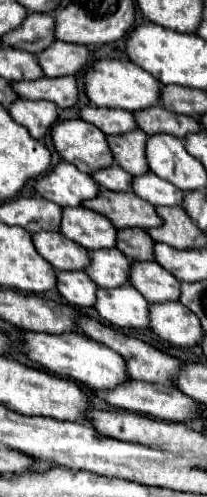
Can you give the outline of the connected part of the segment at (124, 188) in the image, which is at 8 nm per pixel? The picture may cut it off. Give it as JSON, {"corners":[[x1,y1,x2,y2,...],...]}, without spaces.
{"corners":[[112,164,112,168,100,168,100,170,92,172,90,176,98,182,98,186,102,186,106,190,114,190,114,192,128,192,130,190,132,176,126,170,122,170,120,166]]}

